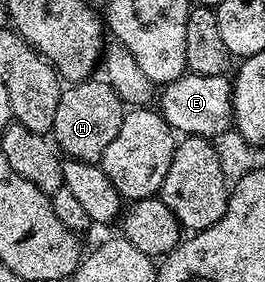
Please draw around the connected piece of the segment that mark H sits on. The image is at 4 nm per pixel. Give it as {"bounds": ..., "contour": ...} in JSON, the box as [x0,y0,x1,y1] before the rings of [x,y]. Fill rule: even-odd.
{"bounds":[50,78,125,164],"contour":[[[88,78],[72,83],[60,91],[57,115],[53,117],[53,126],[50,130],[50,135],[53,137],[58,151],[64,157],[72,160],[84,160],[87,164],[99,164],[102,161],[105,149],[109,147],[109,142],[113,142],[113,138],[117,138],[117,130],[121,130],[121,122],[125,111],[123,100],[107,84],[107,81],[103,78],[95,79]]]}

